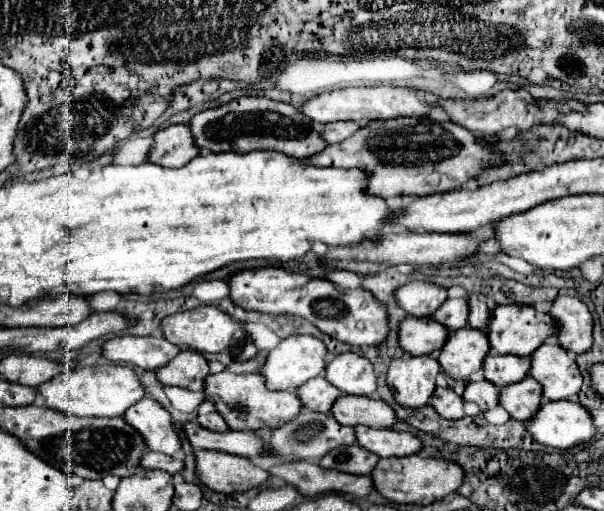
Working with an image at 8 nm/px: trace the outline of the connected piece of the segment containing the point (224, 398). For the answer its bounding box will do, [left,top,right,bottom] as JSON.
[205,370,301,430]

